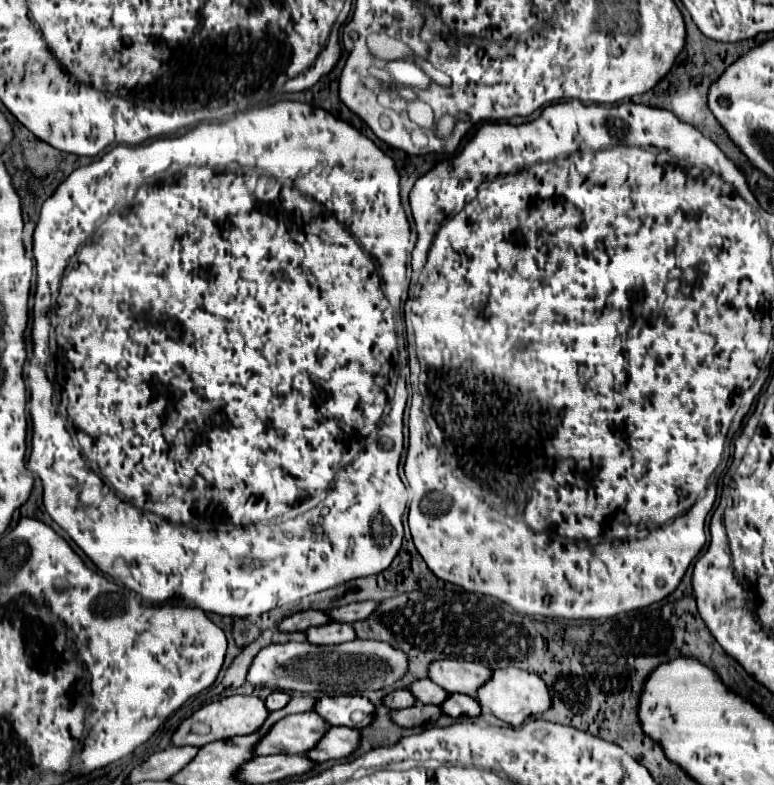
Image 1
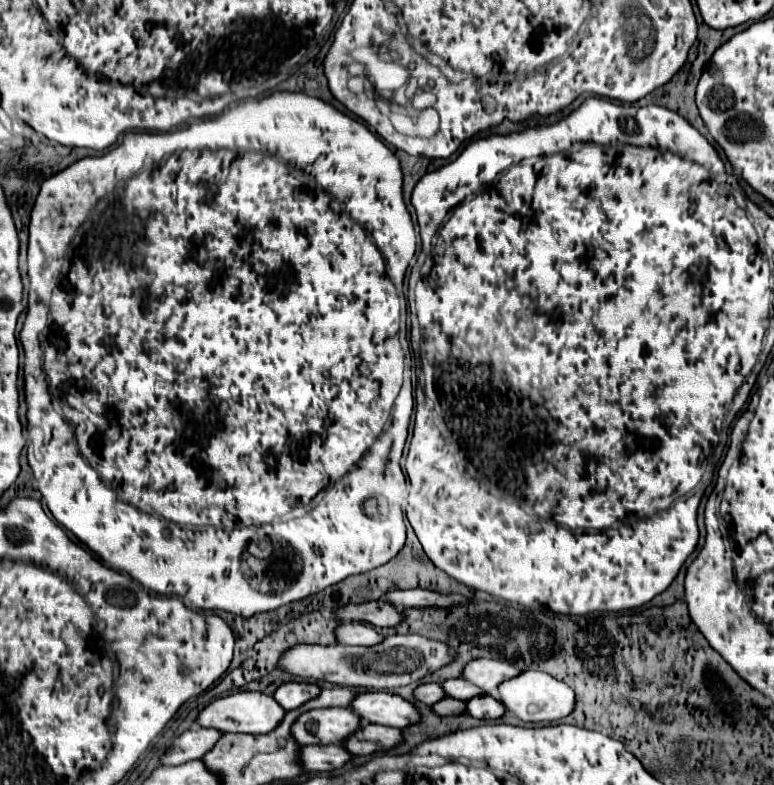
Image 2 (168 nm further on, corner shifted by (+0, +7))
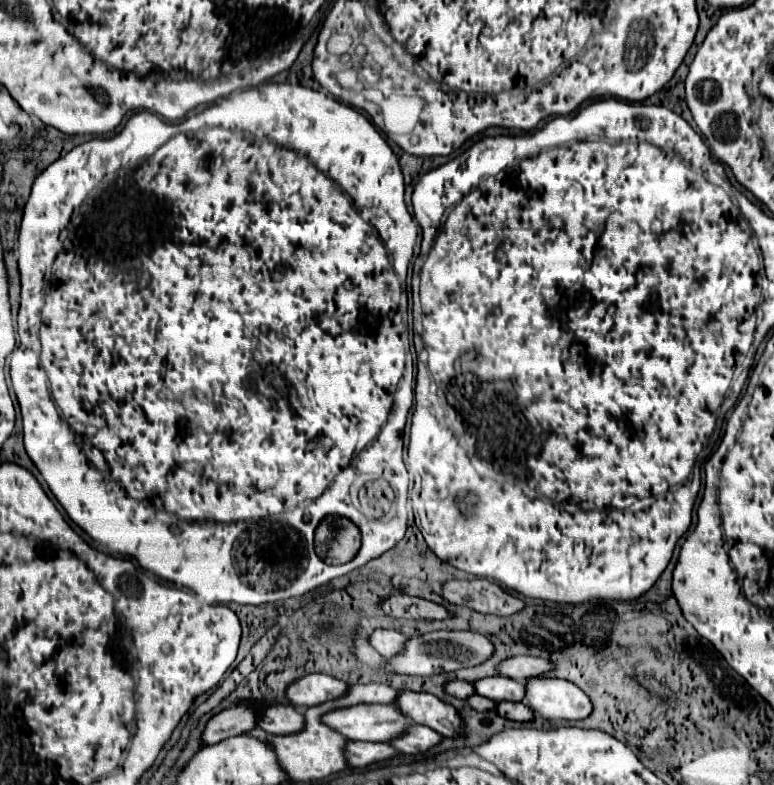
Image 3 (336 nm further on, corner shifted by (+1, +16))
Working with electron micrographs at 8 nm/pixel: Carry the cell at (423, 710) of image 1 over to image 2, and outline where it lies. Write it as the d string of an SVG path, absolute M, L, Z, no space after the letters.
M444 697L442 701L438 701L438 705L430 707L436 715L460 715L464 713L464 701L452 699L452 697Z

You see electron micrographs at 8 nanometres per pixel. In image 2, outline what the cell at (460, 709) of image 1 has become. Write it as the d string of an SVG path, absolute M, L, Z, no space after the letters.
M490 695L474 697L474 701L466 701L466 713L476 719L498 719L504 713L504 707Z

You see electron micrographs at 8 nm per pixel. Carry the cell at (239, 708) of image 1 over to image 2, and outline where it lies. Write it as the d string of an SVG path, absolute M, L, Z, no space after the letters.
M236 691L232 695L218 697L210 705L206 705L196 717L196 723L200 727L212 727L222 733L234 731L234 733L260 735L260 733L272 731L280 723L282 717L284 717L284 709L274 701L272 695L266 695L262 691Z

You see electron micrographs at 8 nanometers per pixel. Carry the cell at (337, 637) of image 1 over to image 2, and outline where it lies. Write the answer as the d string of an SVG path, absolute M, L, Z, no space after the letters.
M354 621L340 623L334 629L334 637L338 639L338 643L346 645L376 645L382 641L382 635L378 635L372 625L354 623Z

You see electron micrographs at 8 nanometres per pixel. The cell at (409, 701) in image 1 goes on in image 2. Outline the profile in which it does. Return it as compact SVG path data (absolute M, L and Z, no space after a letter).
M422 683L414 689L414 697L424 705L432 705L444 697L444 691L438 683Z

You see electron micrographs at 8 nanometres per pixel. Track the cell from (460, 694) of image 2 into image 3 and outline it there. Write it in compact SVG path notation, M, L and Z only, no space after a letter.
M495 676L495 678L481 678L475 684L475 690L485 696L491 698L495 702L523 702L525 698L525 684L507 678L507 676Z

